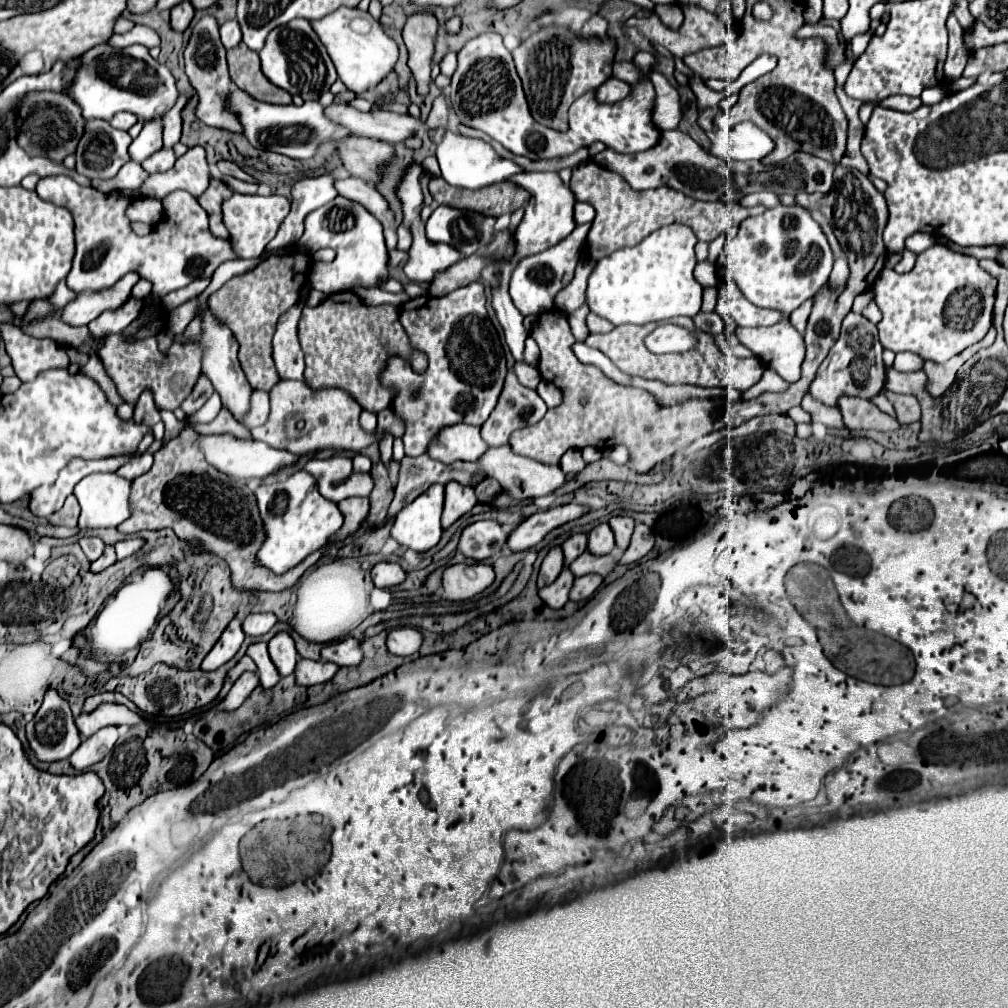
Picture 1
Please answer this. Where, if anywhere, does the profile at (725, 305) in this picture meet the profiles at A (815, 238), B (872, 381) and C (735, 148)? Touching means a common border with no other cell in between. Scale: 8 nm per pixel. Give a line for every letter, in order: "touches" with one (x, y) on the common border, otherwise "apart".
A: touches (754, 303)
B: apart
C: apart

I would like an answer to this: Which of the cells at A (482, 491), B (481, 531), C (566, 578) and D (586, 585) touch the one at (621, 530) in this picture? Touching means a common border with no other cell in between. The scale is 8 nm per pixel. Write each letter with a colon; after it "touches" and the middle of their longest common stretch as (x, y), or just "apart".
A: apart
B: apart
C: apart
D: apart

